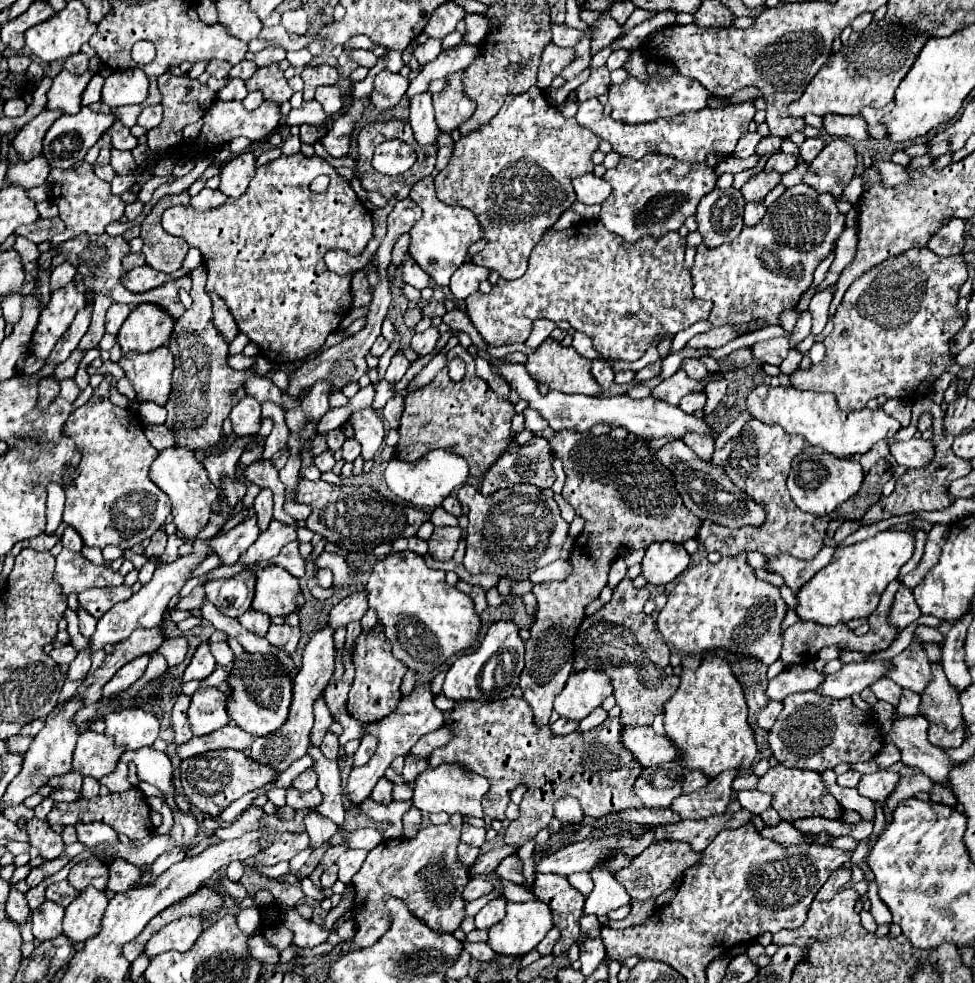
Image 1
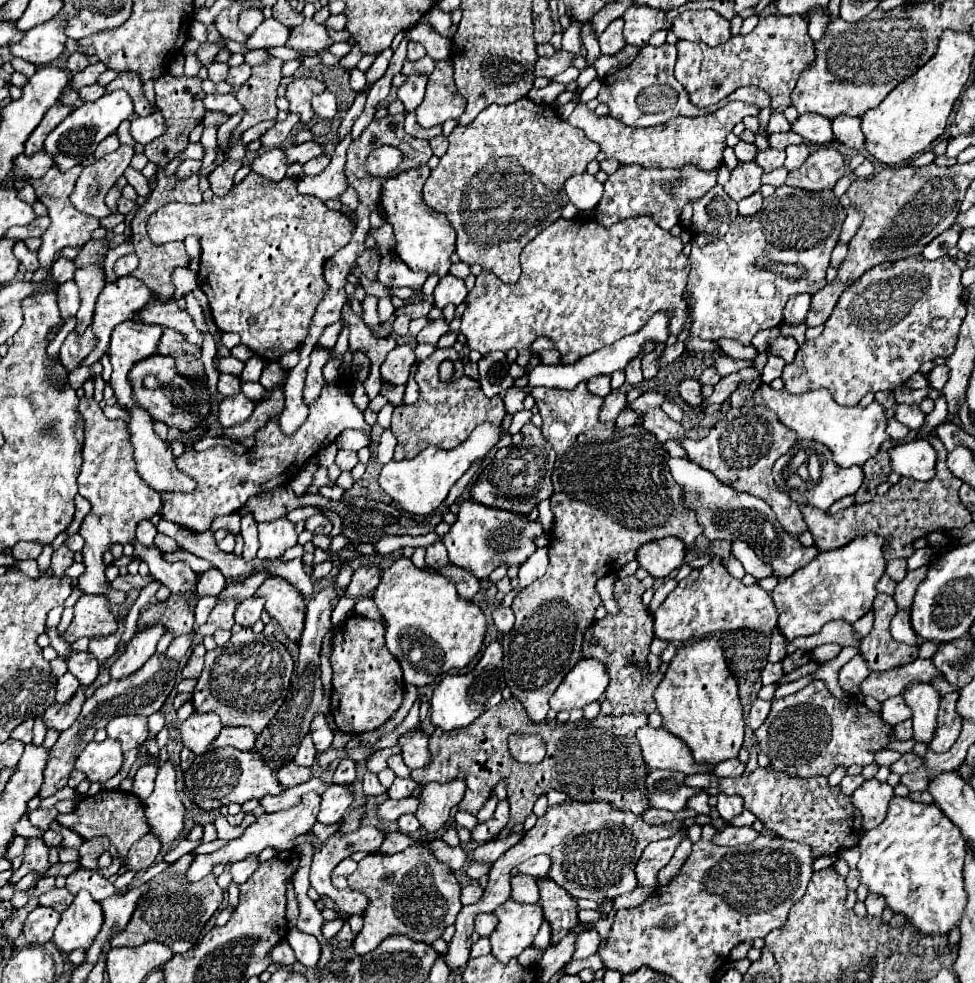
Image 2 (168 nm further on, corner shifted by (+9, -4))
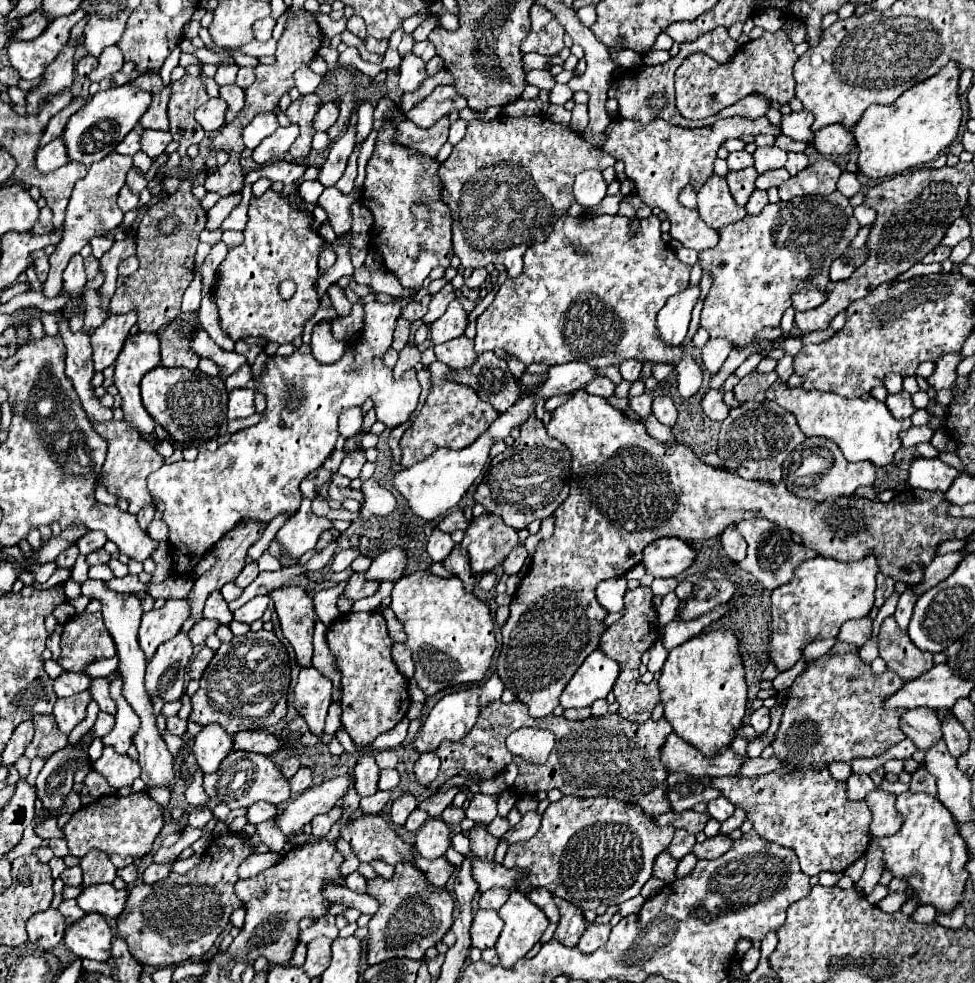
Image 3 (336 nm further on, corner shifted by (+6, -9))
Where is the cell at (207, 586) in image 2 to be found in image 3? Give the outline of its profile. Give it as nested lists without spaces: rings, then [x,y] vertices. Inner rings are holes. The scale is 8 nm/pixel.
[[[213,591],[207,601],[205,601],[205,609],[203,615],[207,619],[217,619],[221,625],[227,625],[233,621],[233,613],[227,607],[227,601],[223,599],[223,595],[219,591]]]

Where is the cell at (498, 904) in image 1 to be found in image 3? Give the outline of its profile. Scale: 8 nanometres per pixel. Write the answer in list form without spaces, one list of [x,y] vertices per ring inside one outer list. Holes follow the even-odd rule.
[[[477,911],[473,925],[471,925],[471,941],[479,949],[493,947],[499,933],[503,929],[503,921],[497,917],[495,911]]]

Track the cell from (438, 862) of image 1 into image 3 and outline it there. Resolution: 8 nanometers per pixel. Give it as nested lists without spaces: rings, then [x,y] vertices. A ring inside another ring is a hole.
[[[409,861],[395,865],[391,879],[367,879],[367,893],[379,901],[379,911],[367,923],[367,963],[375,965],[391,957],[423,959],[429,947],[435,947],[451,929],[455,901],[445,887],[435,887],[427,881],[425,873]]]

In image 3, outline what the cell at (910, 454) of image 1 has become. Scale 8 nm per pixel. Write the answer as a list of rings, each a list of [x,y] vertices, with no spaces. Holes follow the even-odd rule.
[[[917,457],[909,465],[909,485],[927,489],[927,491],[947,491],[953,483],[953,479],[959,475],[959,471],[941,459],[925,459]]]

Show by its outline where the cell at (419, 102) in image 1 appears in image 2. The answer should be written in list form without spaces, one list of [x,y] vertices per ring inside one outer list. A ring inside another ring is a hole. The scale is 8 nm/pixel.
[[[410,74],[406,82],[398,88],[398,98],[404,102],[406,112],[414,112],[414,108],[418,108],[418,104],[422,102],[426,80],[426,74]]]

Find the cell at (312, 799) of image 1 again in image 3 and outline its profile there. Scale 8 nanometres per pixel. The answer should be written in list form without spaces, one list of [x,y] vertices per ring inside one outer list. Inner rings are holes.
[[[255,803],[247,809],[247,819],[249,823],[257,825],[257,823],[263,823],[267,819],[273,819],[277,815],[277,807],[275,805],[269,805],[269,803]]]

